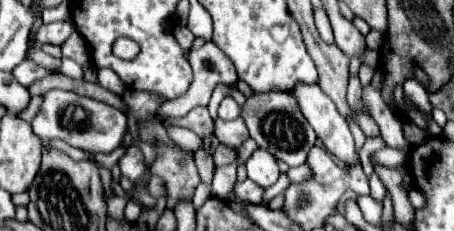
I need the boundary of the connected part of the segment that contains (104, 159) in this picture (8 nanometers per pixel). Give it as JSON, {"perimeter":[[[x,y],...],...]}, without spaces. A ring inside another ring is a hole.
{"perimeter":[[[119,147],[109,154],[95,154],[93,155],[93,158],[97,163],[111,170],[112,167],[118,162],[121,157],[123,157],[124,154],[125,148]]]}

